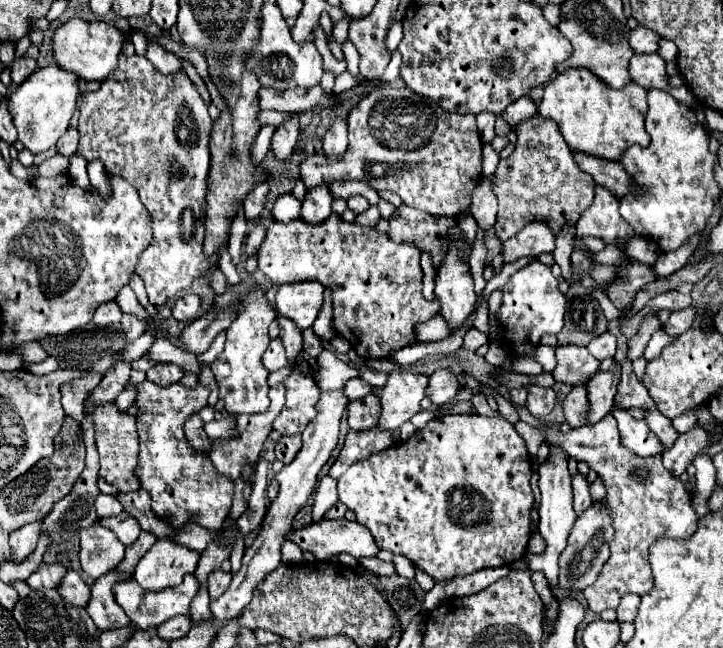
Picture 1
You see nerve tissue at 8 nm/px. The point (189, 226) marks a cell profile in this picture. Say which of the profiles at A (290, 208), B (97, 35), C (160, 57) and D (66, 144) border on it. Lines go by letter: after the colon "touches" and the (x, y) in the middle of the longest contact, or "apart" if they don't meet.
A: apart
B: touches (115, 68)
C: touches (159, 70)
D: touches (78, 139)

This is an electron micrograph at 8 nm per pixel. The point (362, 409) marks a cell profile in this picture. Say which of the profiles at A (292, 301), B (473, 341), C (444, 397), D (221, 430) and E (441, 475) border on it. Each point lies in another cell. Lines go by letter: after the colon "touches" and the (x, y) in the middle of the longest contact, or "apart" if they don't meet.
A: apart
B: apart
C: apart
D: apart
E: apart

